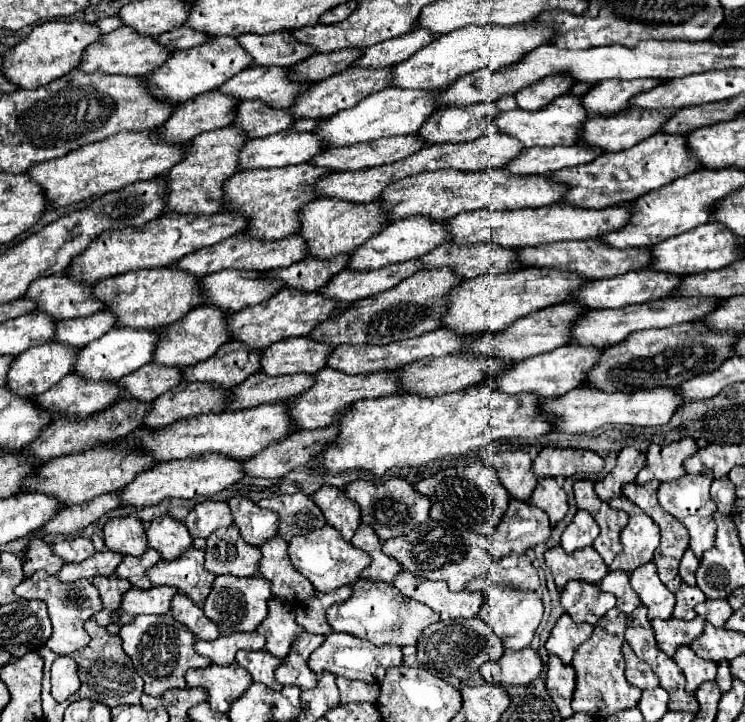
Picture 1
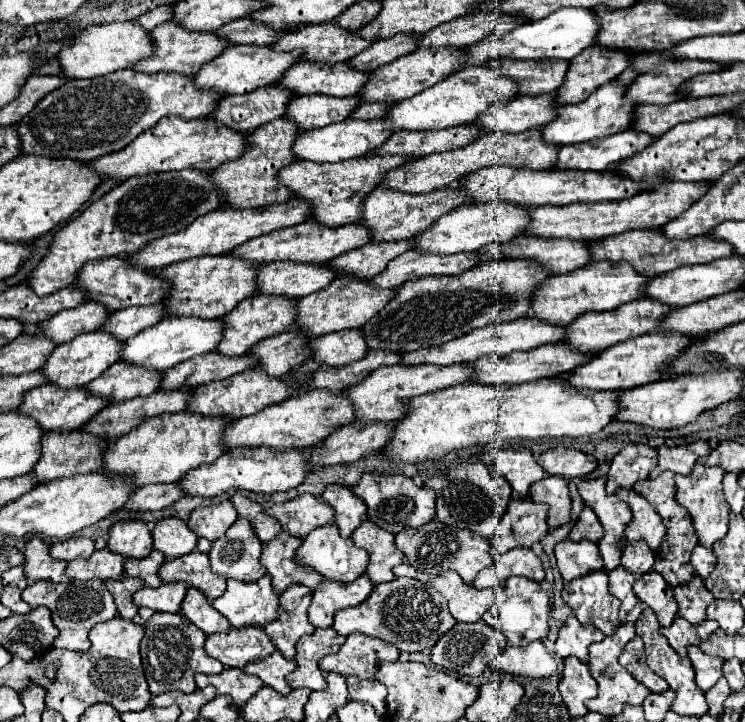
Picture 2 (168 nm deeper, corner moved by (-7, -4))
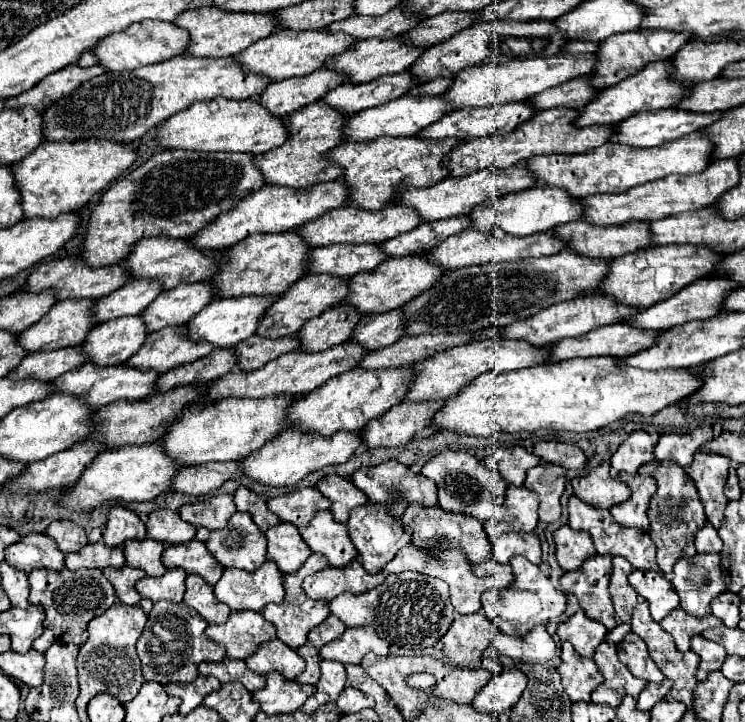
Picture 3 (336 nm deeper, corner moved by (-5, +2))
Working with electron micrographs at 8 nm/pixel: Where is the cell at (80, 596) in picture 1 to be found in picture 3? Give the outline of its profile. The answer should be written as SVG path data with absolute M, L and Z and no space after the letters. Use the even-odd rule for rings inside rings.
M35 569L29 573L31 595L29 603L43 605L45 609L45 627L55 633L57 641L83 645L87 641L87 623L105 613L115 603L113 585L105 579L103 571L99 569L77 569L77 571L47 571Z

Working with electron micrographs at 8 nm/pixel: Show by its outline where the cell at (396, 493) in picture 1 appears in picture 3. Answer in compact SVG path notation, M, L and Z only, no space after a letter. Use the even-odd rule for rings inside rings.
M395 459L375 465L375 467L361 467L351 477L351 481L357 489L361 489L367 495L367 499L371 503L385 505L387 511L391 513L391 517L395 517L395 519L401 519L407 505L413 505L413 503L427 505L427 507L437 505L437 485L433 481L429 481L427 477L423 477L421 473L413 473L409 467L405 467L403 463L399 463Z

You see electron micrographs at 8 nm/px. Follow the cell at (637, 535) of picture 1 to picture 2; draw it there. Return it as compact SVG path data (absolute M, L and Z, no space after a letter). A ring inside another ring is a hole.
M619 489L617 497L625 499L633 511L633 519L629 521L629 525L625 525L627 541L643 539L647 541L649 547L653 547L653 551L657 551L657 547L661 545L661 539L665 537L665 525L657 515L655 507L633 489Z

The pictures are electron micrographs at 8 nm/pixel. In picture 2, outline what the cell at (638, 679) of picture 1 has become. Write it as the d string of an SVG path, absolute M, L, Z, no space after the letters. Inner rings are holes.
M639 637L631 639L631 641L625 645L625 649L623 649L621 657L619 657L619 663L621 663L639 683L643 683L643 685L645 685L647 689L651 689L653 693L661 693L661 691L665 691L665 689L669 687L663 677L655 675L655 673L649 669L647 661L645 661L643 641L641 641Z

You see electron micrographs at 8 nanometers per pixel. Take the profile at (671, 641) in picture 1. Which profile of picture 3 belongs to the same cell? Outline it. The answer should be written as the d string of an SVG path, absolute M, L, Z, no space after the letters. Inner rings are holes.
M681 607L671 611L663 621L661 621L661 627L673 637L675 645L681 649L681 651L689 651L691 647L691 637L693 635L701 635L707 627L717 627L721 625L719 619L715 619L713 615L707 615L707 617L691 617L687 615Z

